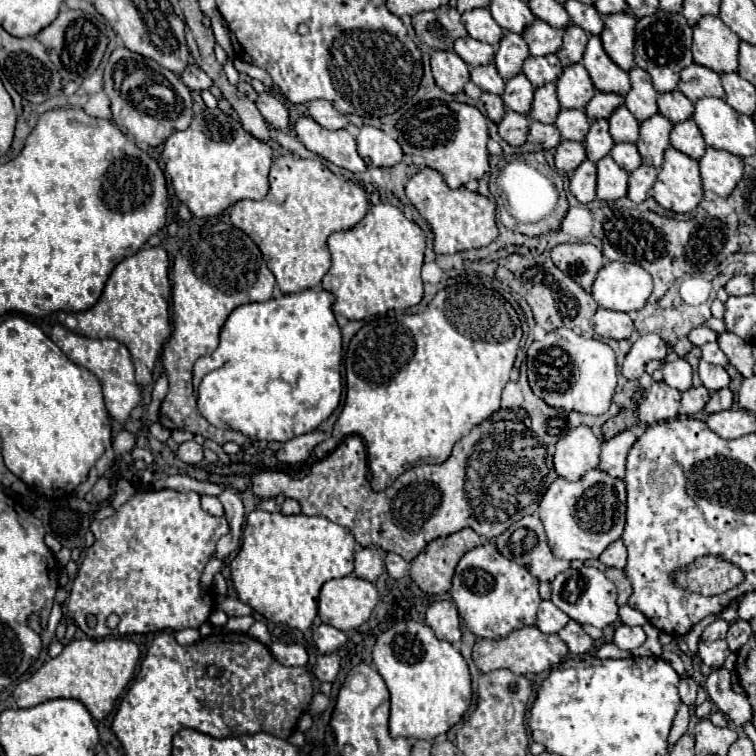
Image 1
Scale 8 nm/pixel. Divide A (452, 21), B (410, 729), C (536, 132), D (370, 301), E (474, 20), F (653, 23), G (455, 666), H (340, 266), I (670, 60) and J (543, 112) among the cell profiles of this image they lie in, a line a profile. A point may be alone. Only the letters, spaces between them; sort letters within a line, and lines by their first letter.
A
B G
C
D H
E
F I
J

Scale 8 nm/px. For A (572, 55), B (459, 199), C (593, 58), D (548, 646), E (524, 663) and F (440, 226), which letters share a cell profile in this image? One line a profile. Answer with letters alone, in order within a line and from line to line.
A
B F
C
D E

